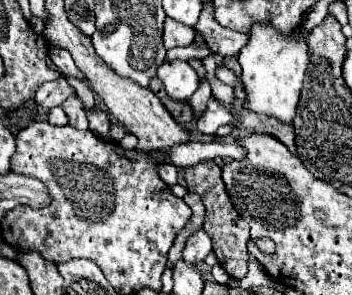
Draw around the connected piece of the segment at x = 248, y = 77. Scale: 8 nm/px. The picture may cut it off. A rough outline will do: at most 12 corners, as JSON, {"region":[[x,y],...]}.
{"region":[[254,23],[238,53],[246,107],[292,123],[310,49]]}

